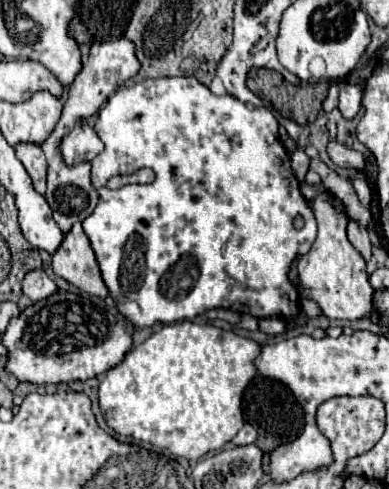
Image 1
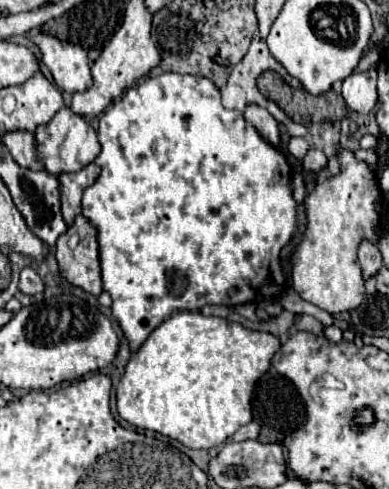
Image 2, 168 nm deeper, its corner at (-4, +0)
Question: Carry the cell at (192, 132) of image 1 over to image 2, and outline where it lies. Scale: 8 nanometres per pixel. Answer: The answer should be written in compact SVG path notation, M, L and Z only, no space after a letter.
M162 73L158 77L146 79L130 87L120 99L116 99L102 115L98 127L100 155L94 159L102 167L102 173L94 185L84 191L82 197L82 215L92 221L98 229L100 243L100 263L102 263L102 281L104 291L112 297L112 315L116 317L124 339L130 345L130 351L136 353L146 337L158 327L166 317L178 311L200 311L204 305L240 305L250 301L262 301L276 297L284 291L284 273L280 267L280 249L292 239L296 231L296 201L288 187L292 169L286 163L284 155L276 151L268 141L264 141L258 131L242 117L240 111L230 111L220 101L218 87L198 75L180 75L180 73Z

